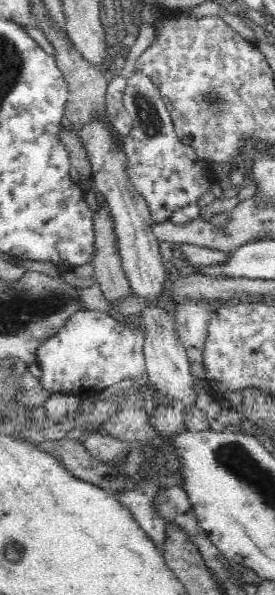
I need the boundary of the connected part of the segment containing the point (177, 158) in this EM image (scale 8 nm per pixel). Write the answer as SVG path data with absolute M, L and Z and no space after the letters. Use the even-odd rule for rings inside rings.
M138 68L126 80L122 101L133 119L132 129L124 138L129 180L149 205L152 221L167 222L177 208L197 203L211 190L209 165L200 160L195 149L181 143L160 90Z

